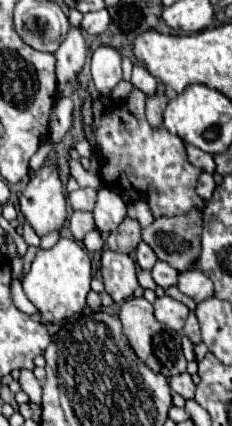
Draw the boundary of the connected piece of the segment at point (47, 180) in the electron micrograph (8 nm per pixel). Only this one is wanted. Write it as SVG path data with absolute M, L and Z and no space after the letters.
M56 163L42 165L28 181L20 195L20 209L40 237L64 225L66 197Z

